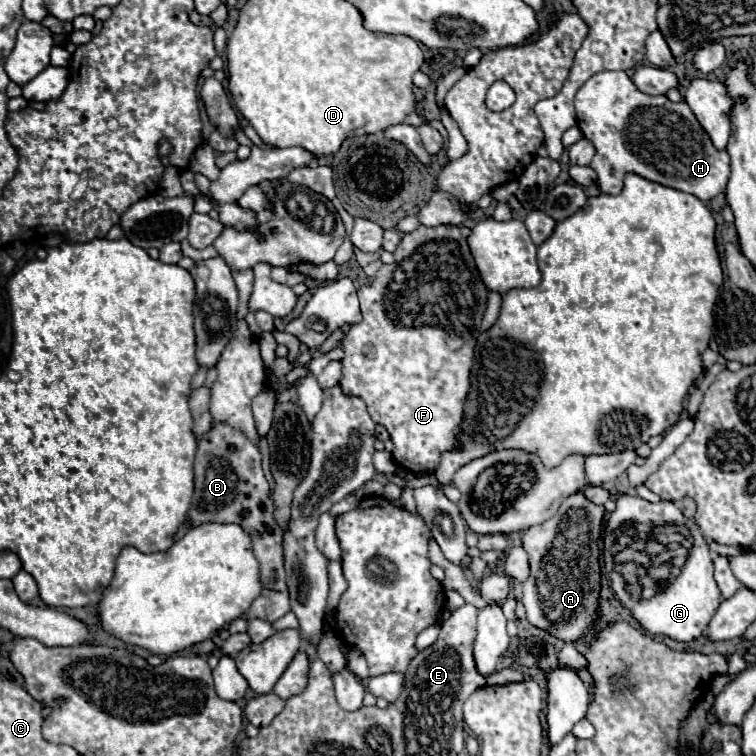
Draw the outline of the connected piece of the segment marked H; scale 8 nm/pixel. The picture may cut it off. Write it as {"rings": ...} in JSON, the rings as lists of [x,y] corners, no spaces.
{"rings":[[[598,72],[578,90],[574,106],[584,138],[590,138],[596,148],[590,166],[598,174],[602,192],[618,194],[626,172],[694,194],[700,200],[724,192],[730,156],[726,150],[714,148],[684,100],[670,102],[666,96],[642,94],[626,72]]]}

